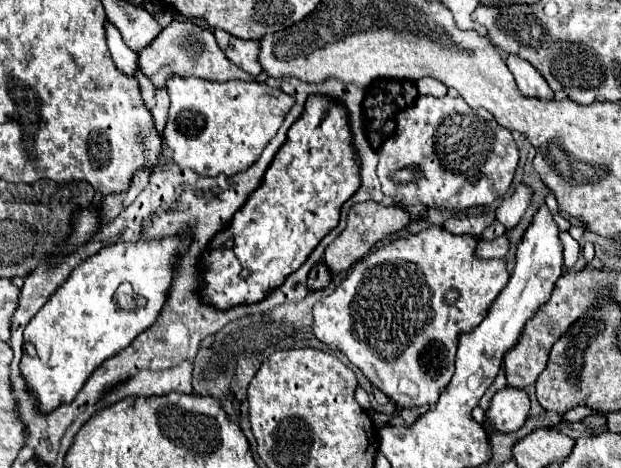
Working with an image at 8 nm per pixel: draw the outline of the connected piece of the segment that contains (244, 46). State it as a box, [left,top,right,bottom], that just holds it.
[214,29,262,77]

